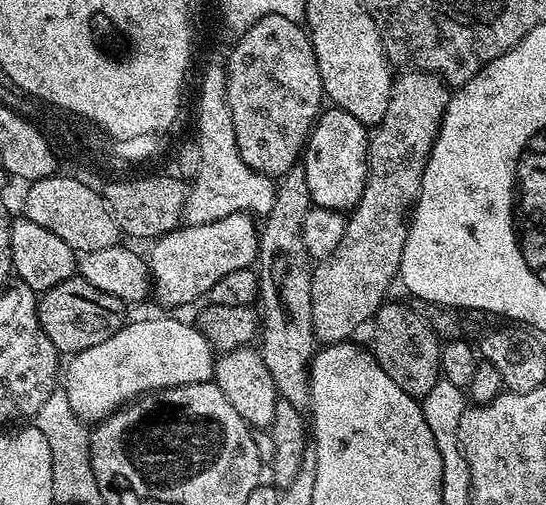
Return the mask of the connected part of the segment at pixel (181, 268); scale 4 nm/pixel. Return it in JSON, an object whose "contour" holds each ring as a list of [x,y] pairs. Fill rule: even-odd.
{"contour":[[[232,213],[228,217],[220,217],[220,221],[208,221],[204,225],[179,225],[167,235],[153,240],[151,247],[154,248],[148,254],[153,298],[158,298],[166,307],[182,307],[185,303],[196,302],[201,295],[202,298],[209,296],[212,285],[216,285],[220,277],[236,273],[236,269],[250,267],[257,260],[259,230],[259,224],[249,214]]]}

